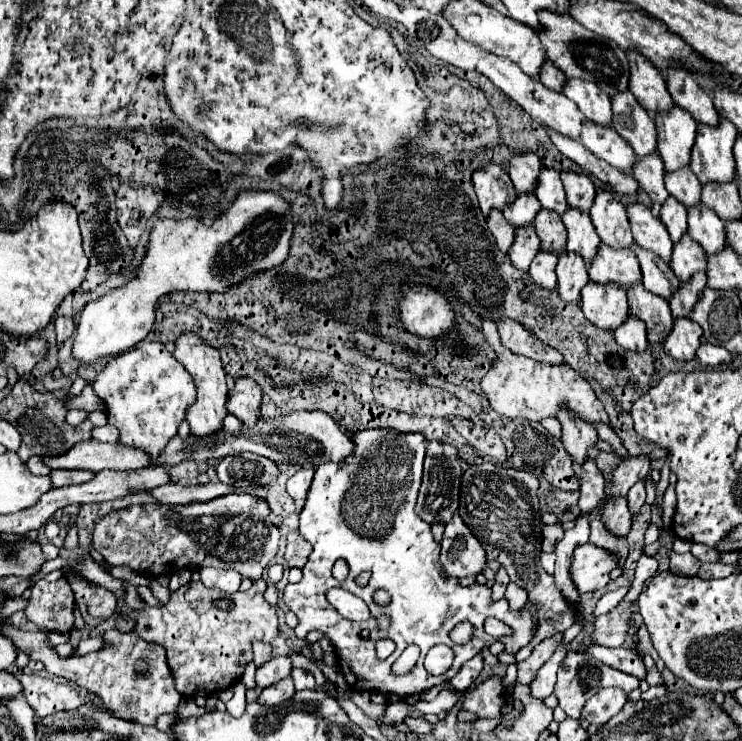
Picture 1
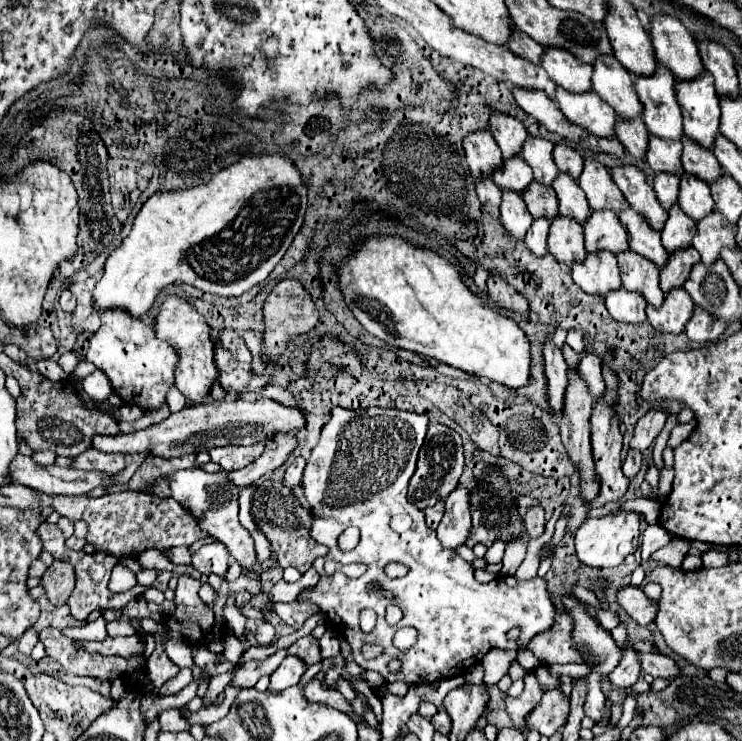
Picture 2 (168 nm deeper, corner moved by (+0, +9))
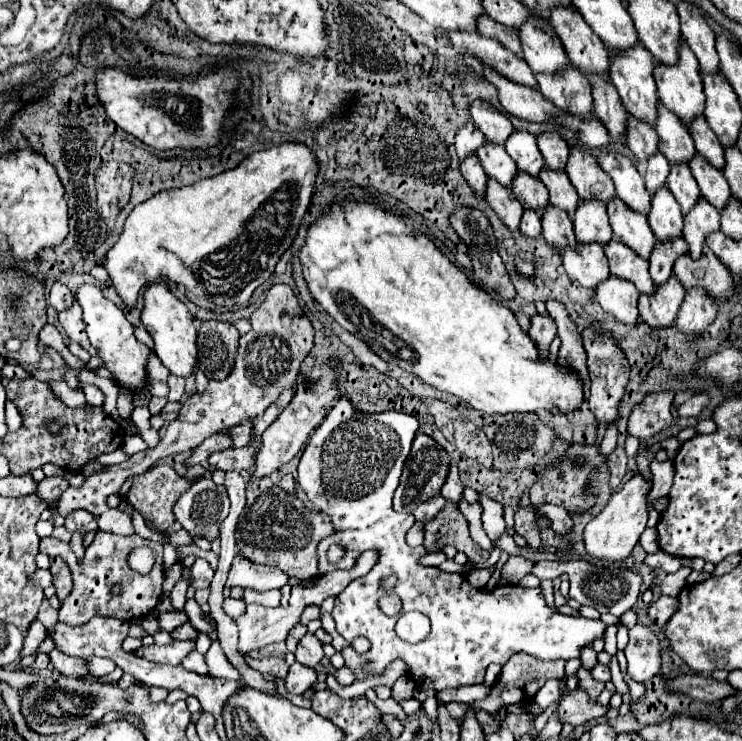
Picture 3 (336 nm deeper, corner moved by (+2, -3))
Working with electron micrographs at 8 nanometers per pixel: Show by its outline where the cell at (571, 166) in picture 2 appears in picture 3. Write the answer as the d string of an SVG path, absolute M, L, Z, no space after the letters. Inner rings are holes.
M544 132L538 136L538 148L546 160L546 168L564 172L564 166L570 156L568 144L562 140L558 132Z

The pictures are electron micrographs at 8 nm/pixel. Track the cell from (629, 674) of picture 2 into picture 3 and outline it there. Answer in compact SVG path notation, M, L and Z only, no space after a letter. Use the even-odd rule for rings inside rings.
M642 624L630 630L630 642L624 650L628 660L626 674L636 682L646 682L660 672L660 646L654 632Z

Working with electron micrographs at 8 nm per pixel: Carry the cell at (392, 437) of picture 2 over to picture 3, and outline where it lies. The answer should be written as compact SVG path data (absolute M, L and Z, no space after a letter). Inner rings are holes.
M340 398L310 436L298 464L298 484L314 508L330 516L334 524L334 534L318 544L320 576L332 572L336 566L338 570L354 566L358 556L366 550L378 550L380 554L378 562L364 578L352 580L340 596L336 596L332 618L336 620L338 634L348 642L342 650L346 666L354 672L356 680L364 680L368 676L380 676L396 658L402 658L408 666L406 674L416 688L442 692L446 688L482 684L488 664L504 666L516 652L526 652L542 660L578 658L582 646L590 646L596 638L604 636L606 626L602 620L554 612L546 606L540 588L522 588L514 584L498 586L492 592L476 588L464 574L448 574L436 566L422 566L420 560L428 550L424 546L410 548L406 544L406 532L414 526L414 516L396 514L392 498L418 428L418 420L410 414L364 414L354 410L348 398ZM332 544L346 546L346 558L338 564L326 560L326 552ZM392 575L398 576L392 592L400 596L402 612L418 610L432 622L428 638L418 644L408 644L398 638L394 632L398 618L384 616L378 608L378 600L388 594L378 582ZM356 636L366 636L370 640L372 646L366 654L358 654L350 646Z

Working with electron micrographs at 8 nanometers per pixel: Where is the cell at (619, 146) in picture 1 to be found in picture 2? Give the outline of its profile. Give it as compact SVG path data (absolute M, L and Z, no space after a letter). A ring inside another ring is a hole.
M556 86L556 102L570 122L586 128L590 134L602 138L614 136L616 112L594 90L576 94Z

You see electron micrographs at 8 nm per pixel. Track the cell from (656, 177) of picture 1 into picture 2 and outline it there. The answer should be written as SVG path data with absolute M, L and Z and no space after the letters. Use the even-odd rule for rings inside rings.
M640 116L638 120L618 120L616 138L622 142L628 154L632 154L636 160L644 160L648 148L648 130Z

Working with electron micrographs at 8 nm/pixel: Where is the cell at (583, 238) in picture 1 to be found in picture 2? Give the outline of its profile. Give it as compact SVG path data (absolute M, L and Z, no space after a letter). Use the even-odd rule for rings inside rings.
M560 172L554 178L552 188L558 194L558 202L560 202L560 214L578 220L580 224L586 222L588 214L590 214L590 206L586 200L584 190L578 186L578 182L572 176L566 176L564 172Z

